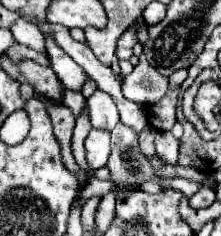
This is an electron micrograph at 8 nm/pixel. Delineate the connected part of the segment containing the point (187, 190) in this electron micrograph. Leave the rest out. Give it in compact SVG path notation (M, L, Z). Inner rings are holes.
M174 178L174 180L158 180L162 186L166 186L166 188L176 188L176 190L180 190L184 196L192 196L202 184L194 184L194 182L190 182L190 180L182 180L182 178Z

